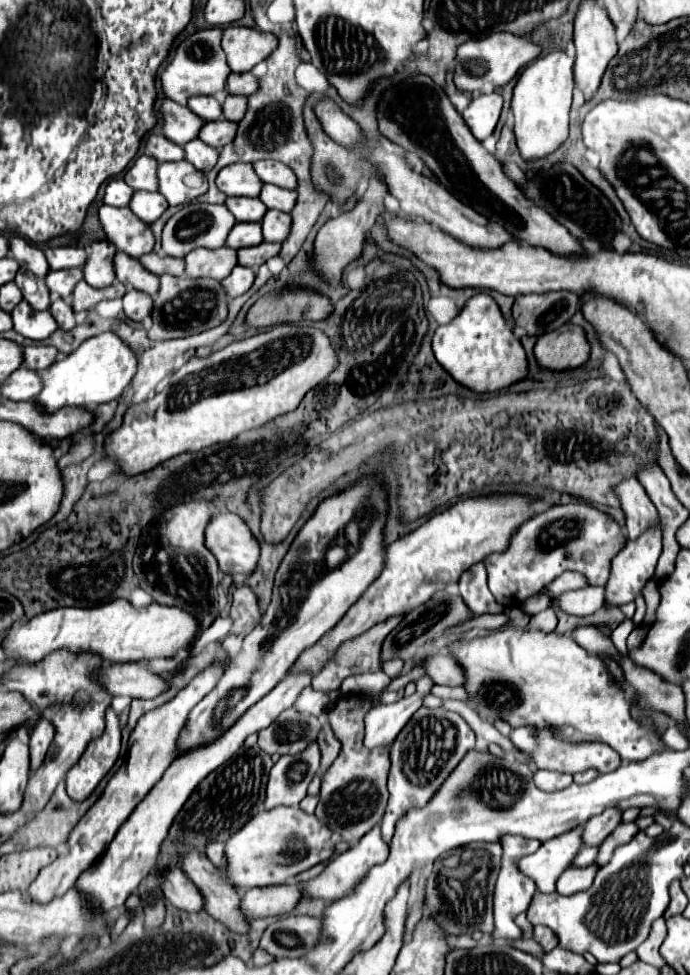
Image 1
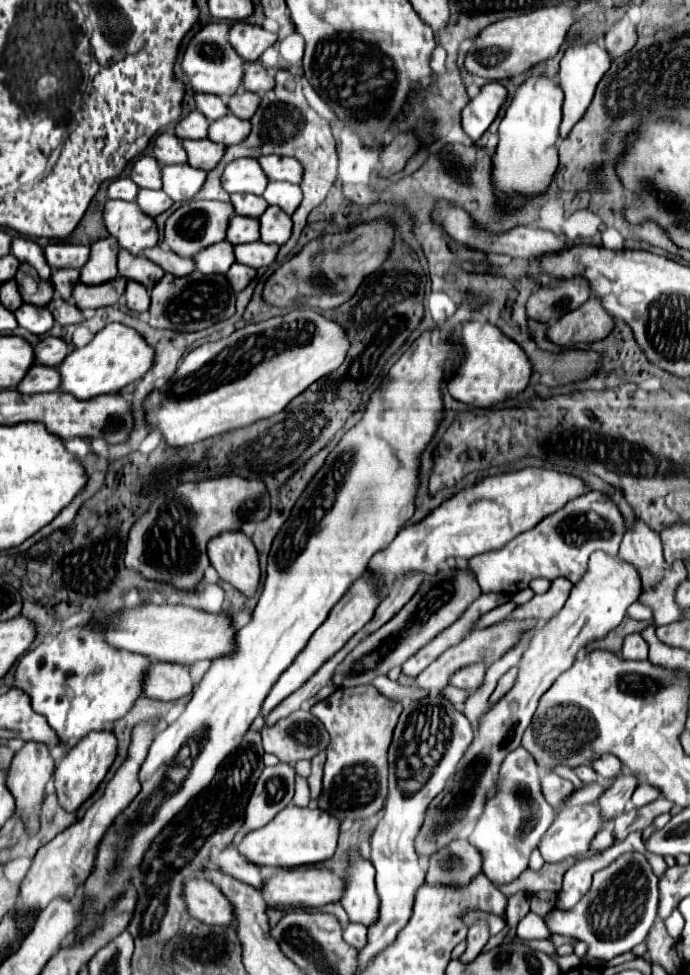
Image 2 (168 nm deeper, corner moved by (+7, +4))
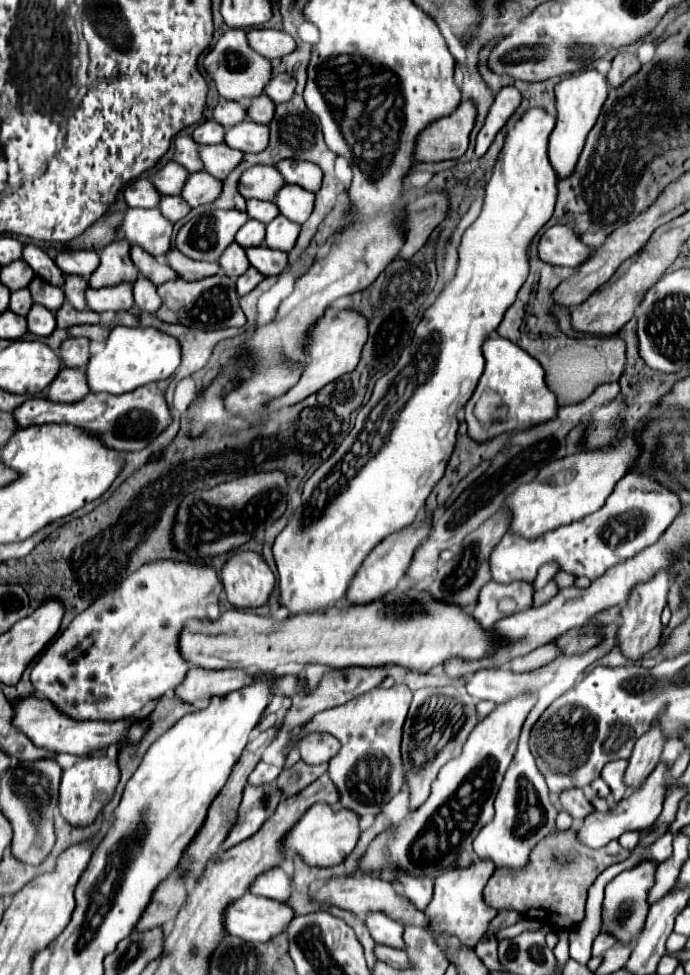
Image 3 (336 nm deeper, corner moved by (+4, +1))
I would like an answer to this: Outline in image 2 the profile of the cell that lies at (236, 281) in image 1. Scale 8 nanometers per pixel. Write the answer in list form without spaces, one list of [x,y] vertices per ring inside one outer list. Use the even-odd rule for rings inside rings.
[[[234,263],[230,267],[230,271],[226,273],[226,279],[230,281],[230,285],[236,293],[240,293],[254,277],[256,277],[256,269],[252,269],[248,265],[242,265],[242,263]]]

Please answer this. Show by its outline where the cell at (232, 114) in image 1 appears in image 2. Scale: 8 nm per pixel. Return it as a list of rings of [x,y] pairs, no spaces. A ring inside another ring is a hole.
[[[240,89],[238,93],[234,93],[234,97],[228,99],[230,113],[234,113],[242,119],[250,119],[256,113],[258,105],[260,105],[260,95],[252,93],[252,91],[244,91],[244,89]]]

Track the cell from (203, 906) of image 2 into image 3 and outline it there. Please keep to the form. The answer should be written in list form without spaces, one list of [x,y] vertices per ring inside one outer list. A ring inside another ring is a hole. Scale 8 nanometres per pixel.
[[[245,894],[233,900],[223,912],[223,928],[245,942],[267,942],[281,934],[291,922],[293,910],[277,900]]]

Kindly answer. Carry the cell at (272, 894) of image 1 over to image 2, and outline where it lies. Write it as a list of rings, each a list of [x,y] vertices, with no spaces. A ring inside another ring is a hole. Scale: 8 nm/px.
[[[282,869],[276,877],[266,879],[262,897],[270,907],[276,909],[296,909],[296,907],[322,907],[328,903],[338,903],[344,895],[344,879],[334,875],[330,869]]]

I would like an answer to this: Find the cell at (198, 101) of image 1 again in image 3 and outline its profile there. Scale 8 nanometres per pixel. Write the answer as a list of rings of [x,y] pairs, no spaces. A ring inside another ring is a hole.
[[[219,98],[215,110],[213,110],[213,118],[223,126],[223,128],[231,128],[237,122],[247,118],[247,106],[243,102],[233,102],[233,100],[225,100]]]

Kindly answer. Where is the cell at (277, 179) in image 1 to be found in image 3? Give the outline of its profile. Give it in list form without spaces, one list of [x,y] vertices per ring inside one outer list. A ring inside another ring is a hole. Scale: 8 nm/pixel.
[[[281,160],[281,164],[275,164],[275,168],[281,172],[281,176],[287,184],[297,184],[301,188],[307,188],[309,192],[317,192],[321,188],[323,172],[313,162]]]

